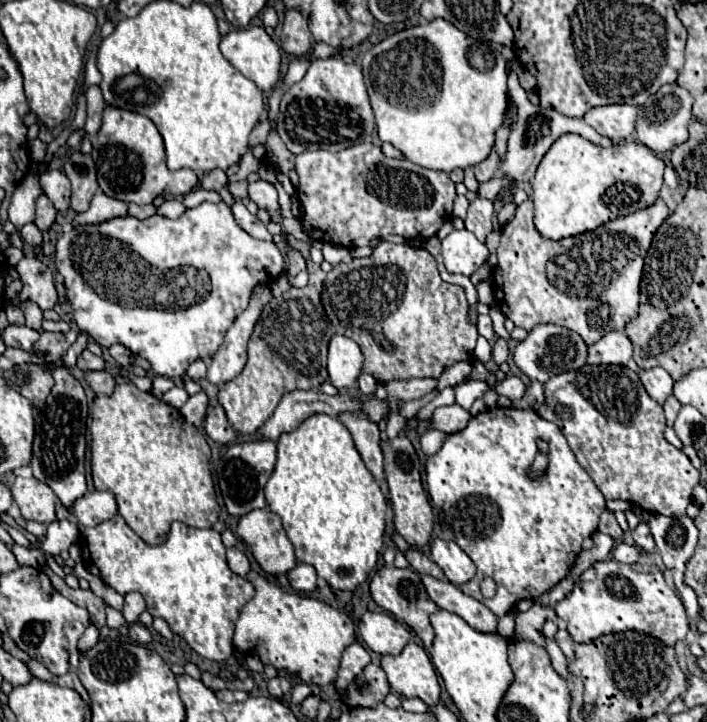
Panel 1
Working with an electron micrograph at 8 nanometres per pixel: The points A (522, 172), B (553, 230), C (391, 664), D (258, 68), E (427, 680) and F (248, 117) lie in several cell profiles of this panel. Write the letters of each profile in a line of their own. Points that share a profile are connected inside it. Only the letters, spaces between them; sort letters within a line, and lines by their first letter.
A
B
C E
D
F

